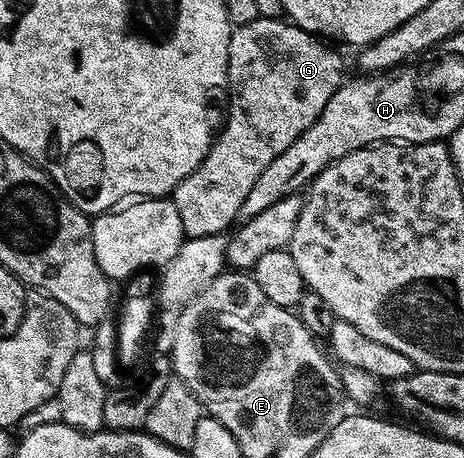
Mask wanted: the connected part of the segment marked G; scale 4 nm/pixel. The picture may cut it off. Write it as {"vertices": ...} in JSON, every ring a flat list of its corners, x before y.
{"vertices":[[258,17,231,29,228,44,230,111,227,114,225,111,224,121,208,156,204,156,202,163,187,178,180,180,172,195,186,238,226,234,239,221,240,204,244,204,248,192,252,192,252,184,260,180,264,168,268,168,268,164,272,164,272,160,280,156,288,144,295,142,314,123,316,116,320,116,320,112,324,112,324,104,332,100,344,81,342,58,330,46,333,45,327,44,321,37,282,18]]}

